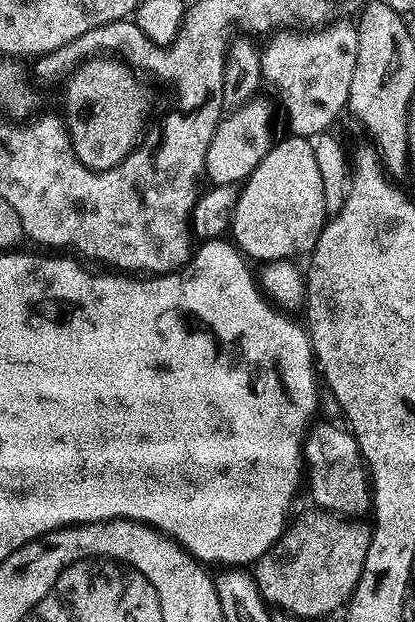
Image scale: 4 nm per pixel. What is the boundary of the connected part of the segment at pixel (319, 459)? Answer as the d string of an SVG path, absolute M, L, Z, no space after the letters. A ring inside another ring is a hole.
M317 422L311 426L304 444L308 466L308 487L315 508L341 515L351 521L372 511L372 482L360 445L345 426Z

